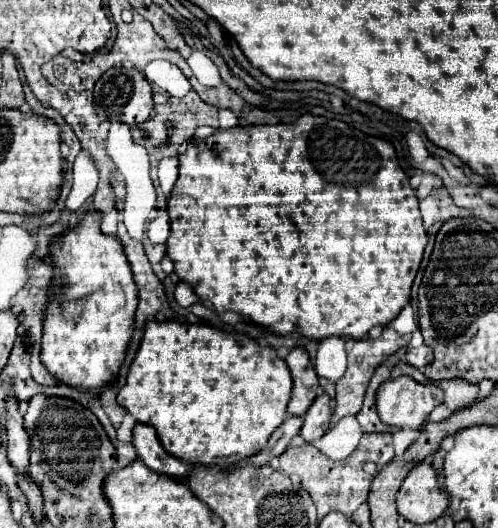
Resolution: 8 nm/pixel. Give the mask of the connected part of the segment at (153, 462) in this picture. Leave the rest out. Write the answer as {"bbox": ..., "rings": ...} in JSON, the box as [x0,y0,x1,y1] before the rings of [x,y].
{"bbox":[133,423,191,479],"rings":[[[135,423],[133,427],[133,447],[137,451],[137,457],[147,465],[151,467],[153,471],[157,473],[165,473],[165,475],[173,475],[175,479],[185,479],[185,475],[189,475],[191,467],[189,463],[169,455],[159,439],[157,439],[157,433],[153,431],[153,427],[145,427],[143,423]]]}

